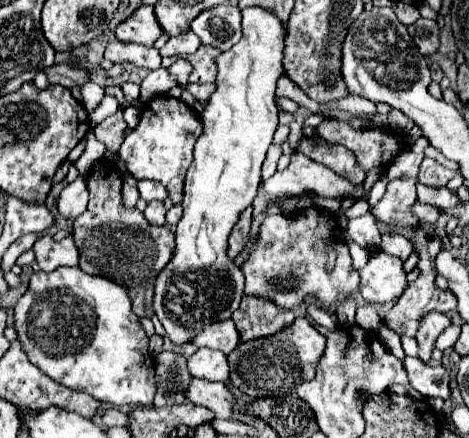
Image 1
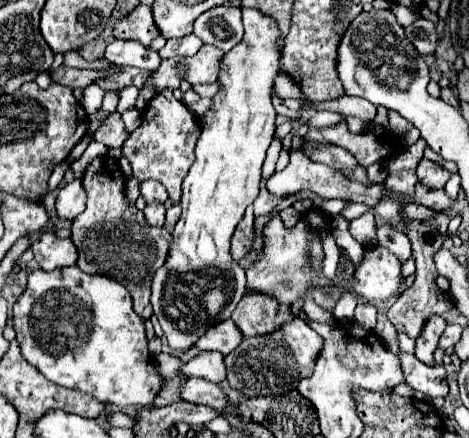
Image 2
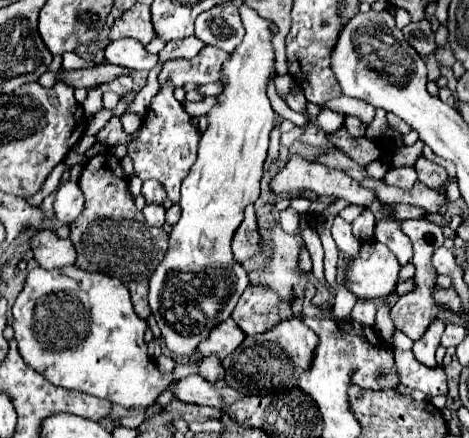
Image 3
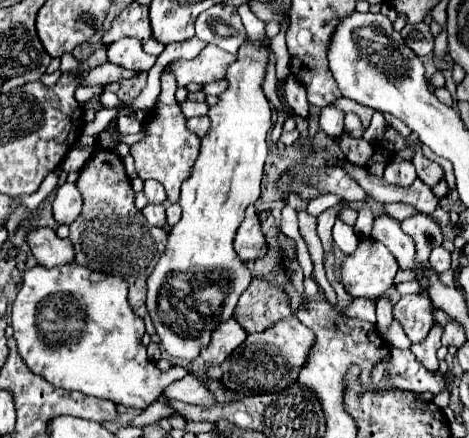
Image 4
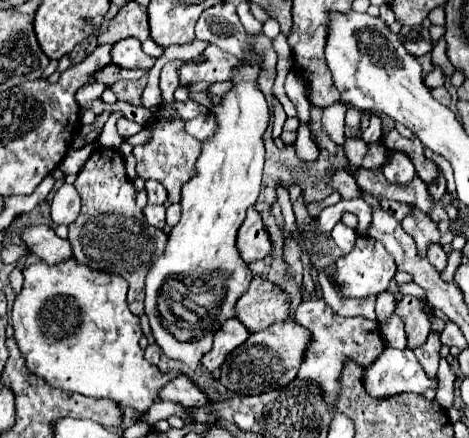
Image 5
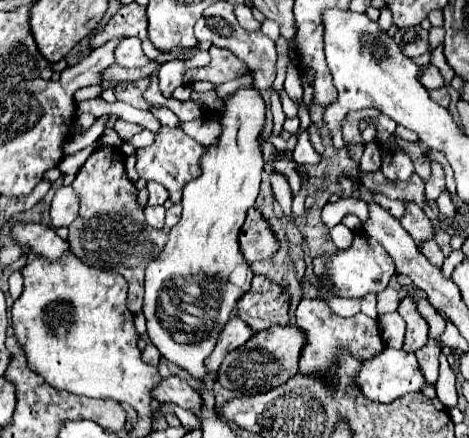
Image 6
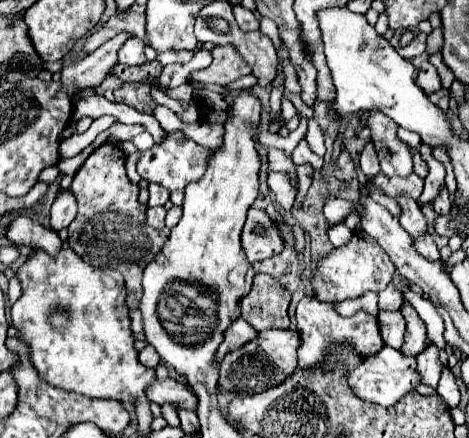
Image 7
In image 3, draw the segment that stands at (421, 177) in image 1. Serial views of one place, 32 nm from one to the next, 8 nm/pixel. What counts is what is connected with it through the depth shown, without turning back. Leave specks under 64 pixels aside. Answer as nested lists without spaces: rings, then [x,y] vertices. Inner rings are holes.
[[[420,156],[416,160],[416,166],[414,168],[418,172],[418,180],[422,184],[430,186],[430,188],[440,188],[440,186],[444,186],[448,182],[448,172],[442,166],[438,166],[436,162],[426,160],[424,156]]]

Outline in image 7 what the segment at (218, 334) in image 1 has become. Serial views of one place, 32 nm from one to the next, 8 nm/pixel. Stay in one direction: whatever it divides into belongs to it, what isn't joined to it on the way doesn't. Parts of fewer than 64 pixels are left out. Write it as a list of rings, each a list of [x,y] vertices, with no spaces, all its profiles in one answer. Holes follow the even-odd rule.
[[[236,318],[236,320],[228,326],[228,332],[224,332],[224,340],[222,340],[222,344],[218,346],[218,350],[216,350],[216,354],[214,354],[214,360],[212,360],[214,366],[218,366],[218,364],[222,362],[222,358],[226,356],[226,350],[232,352],[232,350],[244,346],[244,344],[246,344],[248,340],[252,340],[256,334],[258,334],[258,332],[256,332],[248,322],[244,322],[242,318]]]

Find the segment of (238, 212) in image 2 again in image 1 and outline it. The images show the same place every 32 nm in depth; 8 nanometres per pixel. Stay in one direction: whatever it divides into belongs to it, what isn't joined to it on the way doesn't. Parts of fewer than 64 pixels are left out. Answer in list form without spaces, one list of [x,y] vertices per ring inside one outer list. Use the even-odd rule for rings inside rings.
[[[252,6],[252,8],[244,8],[242,10],[242,38],[238,44],[234,44],[230,50],[222,52],[222,56],[218,58],[216,56],[216,68],[218,68],[218,74],[216,74],[216,90],[212,92],[212,96],[208,98],[208,104],[202,112],[202,124],[204,124],[204,132],[200,134],[196,146],[194,146],[194,162],[190,164],[188,168],[188,174],[186,174],[186,182],[184,182],[184,200],[182,200],[182,208],[184,208],[184,216],[182,220],[178,222],[176,226],[176,250],[174,250],[174,256],[170,260],[170,264],[158,274],[156,278],[156,294],[154,294],[154,310],[156,310],[156,316],[160,318],[166,334],[170,336],[172,344],[186,344],[194,334],[198,334],[202,330],[204,324],[210,324],[210,322],[216,322],[216,320],[224,320],[224,318],[230,318],[232,312],[238,308],[238,302],[240,302],[240,294],[242,294],[242,288],[244,288],[244,276],[240,272],[240,268],[226,256],[226,240],[228,240],[228,234],[232,230],[232,226],[238,222],[238,216],[240,212],[252,204],[252,200],[256,198],[256,192],[258,192],[258,186],[260,186],[260,166],[266,158],[266,152],[268,152],[268,146],[272,144],[272,136],[278,128],[278,108],[274,104],[274,98],[276,98],[276,80],[280,76],[284,76],[284,66],[282,66],[282,60],[284,60],[284,40],[286,40],[286,26],[284,22],[276,16],[274,10],[268,10],[268,8],[262,8],[262,6]]]

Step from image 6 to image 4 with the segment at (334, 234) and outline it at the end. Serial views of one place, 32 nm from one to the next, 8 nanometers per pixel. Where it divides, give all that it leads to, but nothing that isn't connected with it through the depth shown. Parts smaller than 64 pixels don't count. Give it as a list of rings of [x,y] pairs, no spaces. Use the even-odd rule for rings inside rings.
[[[340,218],[336,220],[336,224],[334,224],[334,228],[332,228],[332,236],[334,236],[336,246],[338,246],[346,256],[350,256],[350,254],[356,252],[360,240],[358,240],[358,236],[354,234],[352,226],[348,226],[348,224],[342,222]]]

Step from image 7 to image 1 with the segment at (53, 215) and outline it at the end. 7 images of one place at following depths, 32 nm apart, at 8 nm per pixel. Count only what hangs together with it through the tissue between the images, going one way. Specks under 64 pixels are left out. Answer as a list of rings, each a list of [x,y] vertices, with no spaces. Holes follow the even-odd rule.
[[[86,176],[76,178],[74,182],[70,182],[60,198],[58,198],[58,212],[64,218],[76,218],[84,212],[88,204],[88,186],[86,186]]]

